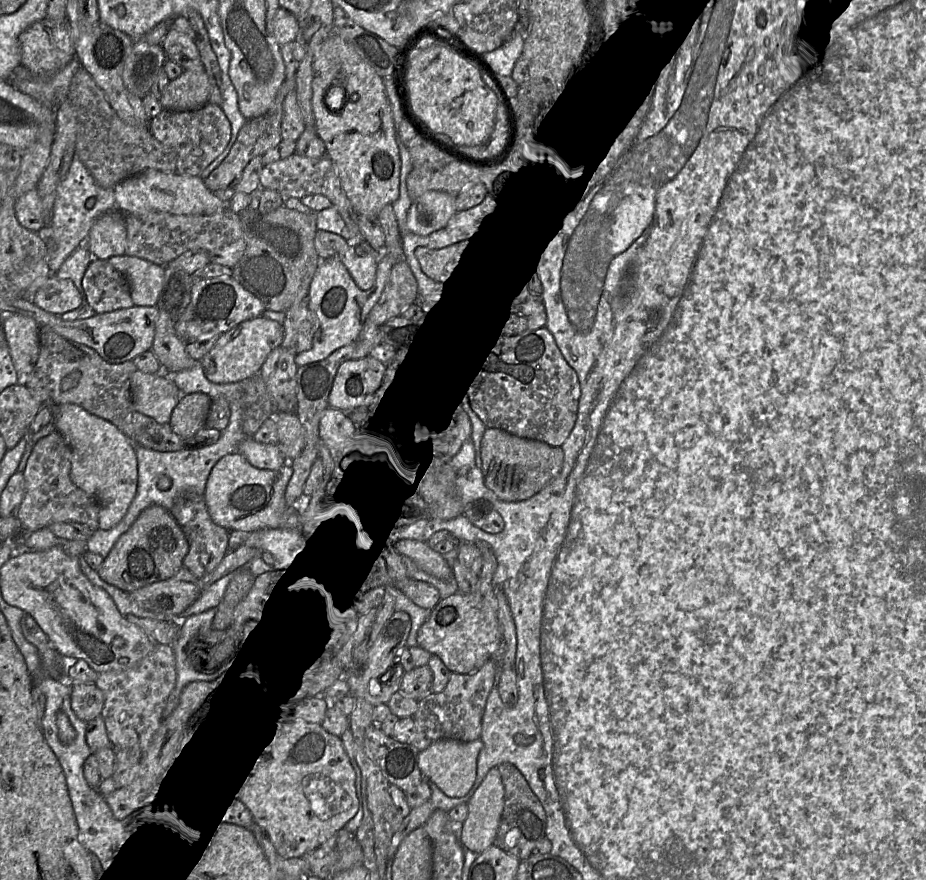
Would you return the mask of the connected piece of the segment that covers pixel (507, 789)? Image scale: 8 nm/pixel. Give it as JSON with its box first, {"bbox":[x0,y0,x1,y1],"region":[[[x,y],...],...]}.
{"bbox":[494,763,546,860],"region":[[[502,763],[497,768],[504,785],[504,808],[494,845],[519,860],[525,860],[532,855],[536,844],[546,837],[546,813],[539,798],[515,765]]]}

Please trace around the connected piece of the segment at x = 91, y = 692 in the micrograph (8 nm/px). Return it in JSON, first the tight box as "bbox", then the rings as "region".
{"bbox":[71,683,104,722],"region":[[[71,683],[71,708],[84,722],[98,717],[104,706],[103,692],[94,683]]]}

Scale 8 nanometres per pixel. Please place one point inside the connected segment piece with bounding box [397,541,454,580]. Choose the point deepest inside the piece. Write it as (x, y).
(430, 561)

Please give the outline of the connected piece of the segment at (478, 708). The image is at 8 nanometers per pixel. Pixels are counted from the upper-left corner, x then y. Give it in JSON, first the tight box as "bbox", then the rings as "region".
{"bbox":[409,659,498,751],"region":[[[496,659],[488,660],[474,673],[451,673],[448,684],[442,692],[431,691],[418,700],[418,709],[413,716],[414,734],[409,745],[422,751],[441,739],[460,741],[479,739],[487,699],[493,686],[497,685],[498,663]]]}

